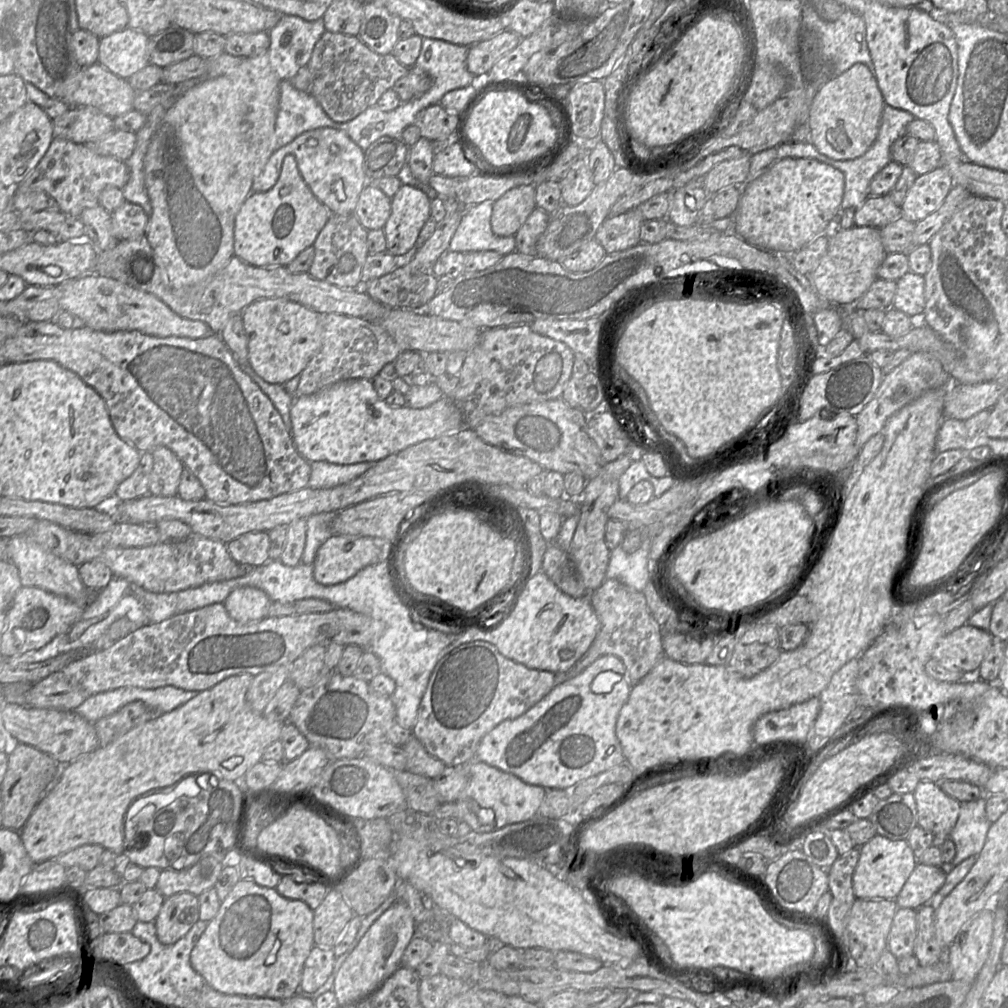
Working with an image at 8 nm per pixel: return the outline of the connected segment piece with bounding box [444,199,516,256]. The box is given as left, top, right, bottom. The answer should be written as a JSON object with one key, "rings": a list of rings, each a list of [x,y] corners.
{"rings":[[[444,199],[449,211],[463,211],[461,222],[451,239],[449,251],[496,251],[503,256],[516,250],[515,236],[496,236],[491,228],[491,216],[495,201],[483,201],[464,207],[454,199]]]}

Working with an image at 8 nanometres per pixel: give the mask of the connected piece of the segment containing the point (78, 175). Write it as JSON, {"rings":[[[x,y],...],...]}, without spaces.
{"rings":[[[54,137],[35,169],[16,187],[18,192],[43,191],[51,196],[65,215],[79,218],[81,212],[99,205],[99,195],[106,187],[122,189],[129,179],[126,163],[112,156],[96,153],[86,144]]]}

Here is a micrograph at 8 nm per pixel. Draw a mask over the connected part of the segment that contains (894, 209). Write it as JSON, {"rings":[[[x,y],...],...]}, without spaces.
{"rings":[[[889,195],[869,196],[862,206],[856,209],[854,225],[858,227],[874,227],[881,229],[902,217],[901,206],[895,204]]]}

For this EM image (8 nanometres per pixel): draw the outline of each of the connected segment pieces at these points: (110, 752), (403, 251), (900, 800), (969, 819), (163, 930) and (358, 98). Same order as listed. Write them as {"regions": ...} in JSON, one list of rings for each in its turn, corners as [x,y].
{"regions":[[[[239,674],[230,676],[210,689],[199,692],[194,698],[182,706],[164,713],[159,717],[138,725],[120,736],[110,744],[104,747],[98,747],[95,750],[81,755],[74,761],[62,765],[57,778],[50,784],[50,790],[45,793],[39,803],[36,805],[23,828],[19,831],[24,847],[34,863],[41,863],[49,859],[56,859],[58,856],[71,851],[79,846],[86,844],[98,844],[104,849],[111,850],[123,859],[124,850],[124,817],[131,804],[143,794],[152,789],[165,788],[176,785],[181,779],[191,774],[212,773],[227,781],[240,782],[245,773],[262,761],[262,755],[265,749],[273,742],[280,739],[282,727],[285,722],[270,721],[262,713],[255,712],[247,703],[246,693],[251,685],[253,676],[250,674]]],[[[402,184],[392,199],[392,211],[383,230],[387,240],[387,251],[399,259],[399,264],[416,247],[418,236],[431,217],[431,198],[423,189]]],[[[893,793],[889,798],[879,801],[869,820],[877,834],[890,840],[907,840],[918,826],[914,794]]],[[[985,798],[960,803],[957,823],[949,834],[956,847],[951,866],[956,866],[971,856],[978,856],[982,851],[992,824],[986,816],[985,806]]],[[[188,892],[174,894],[165,898],[154,921],[157,937],[162,944],[174,944],[182,938],[198,920],[198,897]]],[[[325,31],[317,41],[306,66],[312,73],[310,93],[326,114],[338,123],[351,121],[376,105],[380,97],[410,70],[393,54],[375,53],[358,36],[330,31]]]]}

